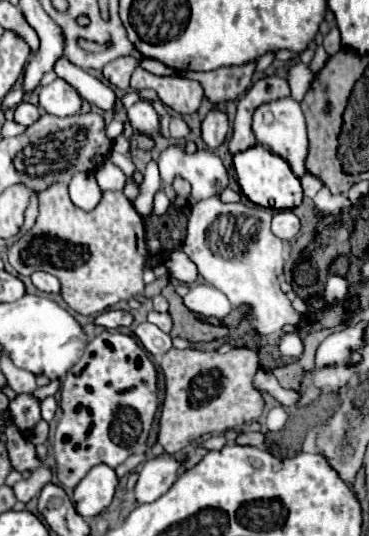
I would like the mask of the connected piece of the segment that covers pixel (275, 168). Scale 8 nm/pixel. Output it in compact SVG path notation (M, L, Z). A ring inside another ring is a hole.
M253 145L251 149L237 153L233 163L235 163L235 171L237 171L237 179L239 179L243 195L247 195L255 205L281 211L281 209L293 209L301 203L303 189L301 189L299 179L293 175L287 161L273 155L263 145Z

